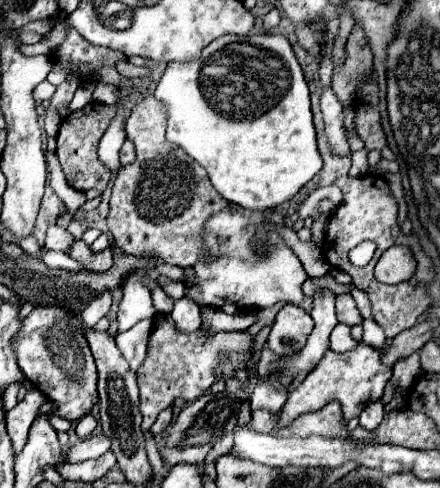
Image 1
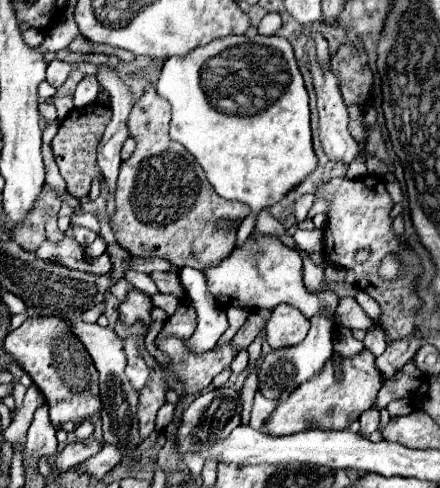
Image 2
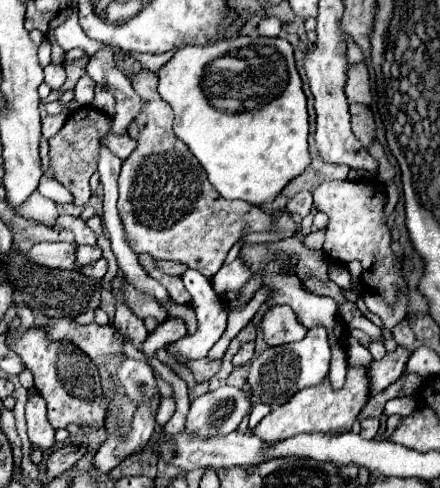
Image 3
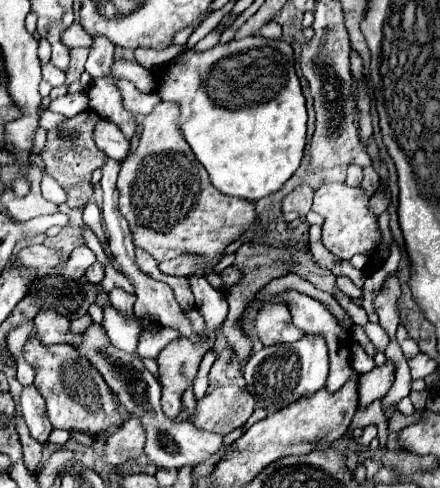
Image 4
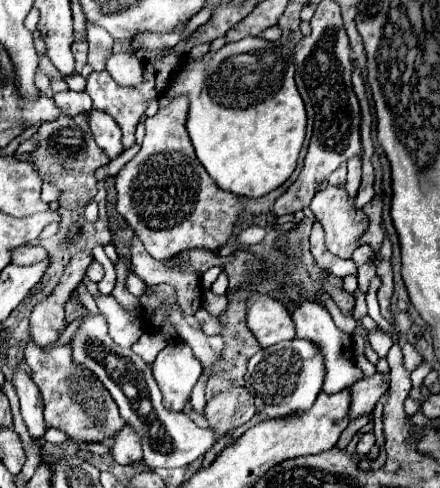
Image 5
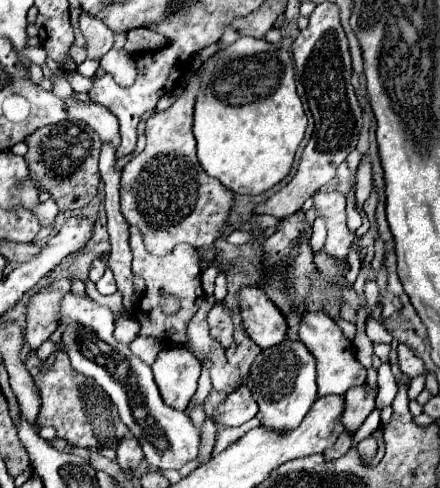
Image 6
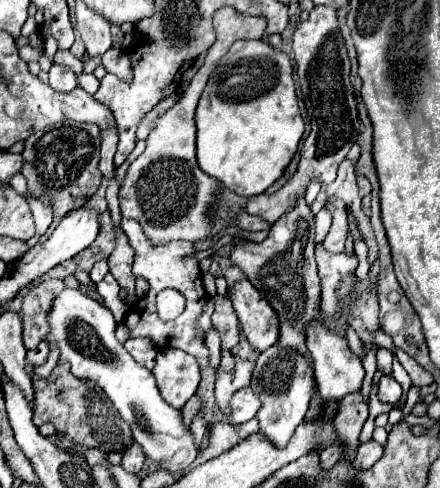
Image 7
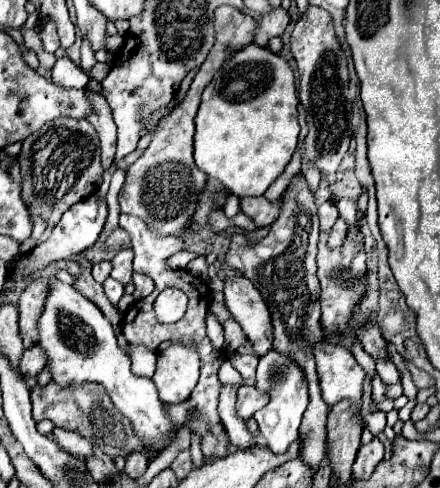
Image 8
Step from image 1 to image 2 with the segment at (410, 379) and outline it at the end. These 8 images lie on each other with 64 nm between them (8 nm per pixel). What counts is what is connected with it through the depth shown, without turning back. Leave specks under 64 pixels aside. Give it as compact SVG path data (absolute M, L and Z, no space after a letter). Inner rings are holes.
M412 362L406 364L406 368L402 368L398 372L398 376L392 376L392 380L386 380L374 400L374 408L382 410L388 406L388 402L396 400L396 398L408 398L408 394L412 394L416 388L420 386L420 372L416 370L416 366Z

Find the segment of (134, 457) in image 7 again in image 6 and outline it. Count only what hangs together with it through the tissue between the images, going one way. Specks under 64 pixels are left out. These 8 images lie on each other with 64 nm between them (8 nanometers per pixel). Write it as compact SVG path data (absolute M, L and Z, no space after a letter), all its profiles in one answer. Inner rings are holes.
M126 438L122 440L122 444L118 446L116 450L118 454L118 464L124 468L124 470L136 470L144 458L142 454L142 448L138 444L136 438Z

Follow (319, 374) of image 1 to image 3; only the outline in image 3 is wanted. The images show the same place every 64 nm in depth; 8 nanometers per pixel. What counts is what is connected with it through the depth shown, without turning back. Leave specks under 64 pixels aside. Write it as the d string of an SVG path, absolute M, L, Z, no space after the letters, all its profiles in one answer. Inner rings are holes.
M348 368L346 384L340 390L332 390L328 384L328 378L324 384L316 388L304 388L304 392L298 392L288 400L288 404L282 404L280 408L274 408L262 422L252 430L254 436L264 442L264 444L278 444L282 440L288 440L296 434L304 432L322 432L322 434L344 434L350 432L358 412L364 408L368 402L368 370L366 368Z

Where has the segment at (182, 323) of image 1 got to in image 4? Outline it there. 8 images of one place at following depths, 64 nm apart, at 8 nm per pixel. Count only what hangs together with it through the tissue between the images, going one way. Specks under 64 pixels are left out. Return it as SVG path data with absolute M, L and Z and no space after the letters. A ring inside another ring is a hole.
M160 326L158 330L144 330L140 334L140 342L138 342L138 348L136 348L136 354L140 358L156 358L158 352L170 344L172 340L178 338L178 332L172 330L172 328L164 328Z

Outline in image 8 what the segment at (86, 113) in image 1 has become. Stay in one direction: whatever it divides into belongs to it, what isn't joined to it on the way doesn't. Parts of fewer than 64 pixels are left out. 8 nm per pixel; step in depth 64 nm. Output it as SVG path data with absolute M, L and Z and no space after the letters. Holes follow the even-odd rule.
M62 116L46 122L22 142L18 162L22 170L22 200L32 216L32 222L40 218L46 228L54 228L72 204L88 198L102 184L104 168L100 164L98 136L84 118Z

